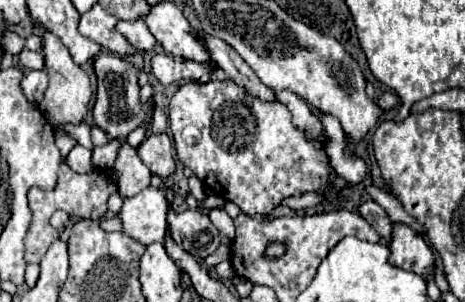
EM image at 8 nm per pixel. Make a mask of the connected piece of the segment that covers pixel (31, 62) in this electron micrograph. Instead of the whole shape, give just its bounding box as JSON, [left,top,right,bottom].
[19,49,45,71]

